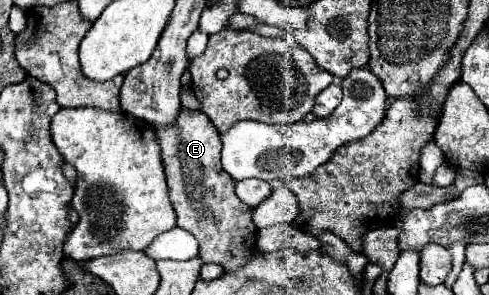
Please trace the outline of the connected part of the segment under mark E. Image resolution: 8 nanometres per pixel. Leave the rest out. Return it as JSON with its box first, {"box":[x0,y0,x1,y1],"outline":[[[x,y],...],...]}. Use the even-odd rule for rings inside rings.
{"box":[156,110,256,272],"outline":[[[180,110],[180,116],[172,126],[156,126],[156,138],[162,148],[168,196],[178,226],[198,240],[202,260],[222,264],[226,272],[246,264],[256,248],[252,208],[234,194],[234,180],[220,166],[222,144],[218,130],[204,112]]]}

